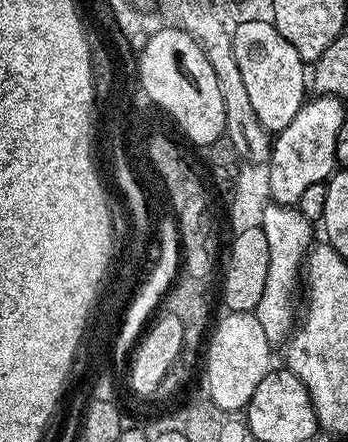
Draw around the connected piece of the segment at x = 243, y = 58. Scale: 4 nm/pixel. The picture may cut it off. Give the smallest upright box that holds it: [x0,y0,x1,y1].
[232,23,308,132]

